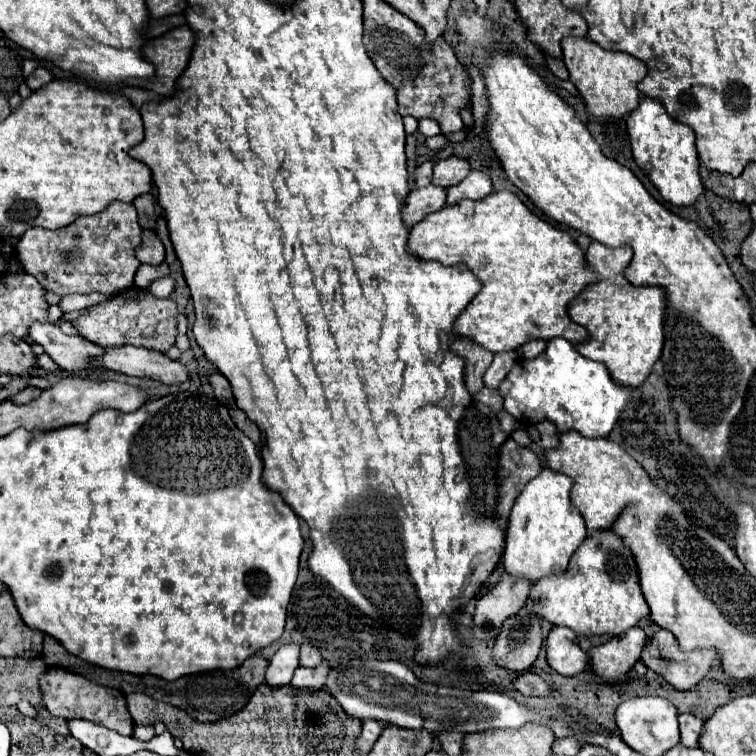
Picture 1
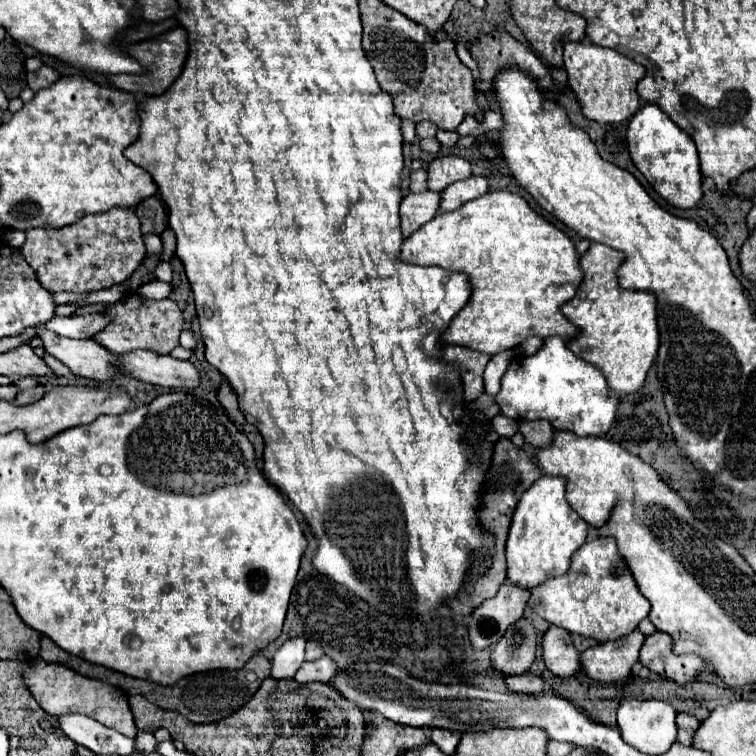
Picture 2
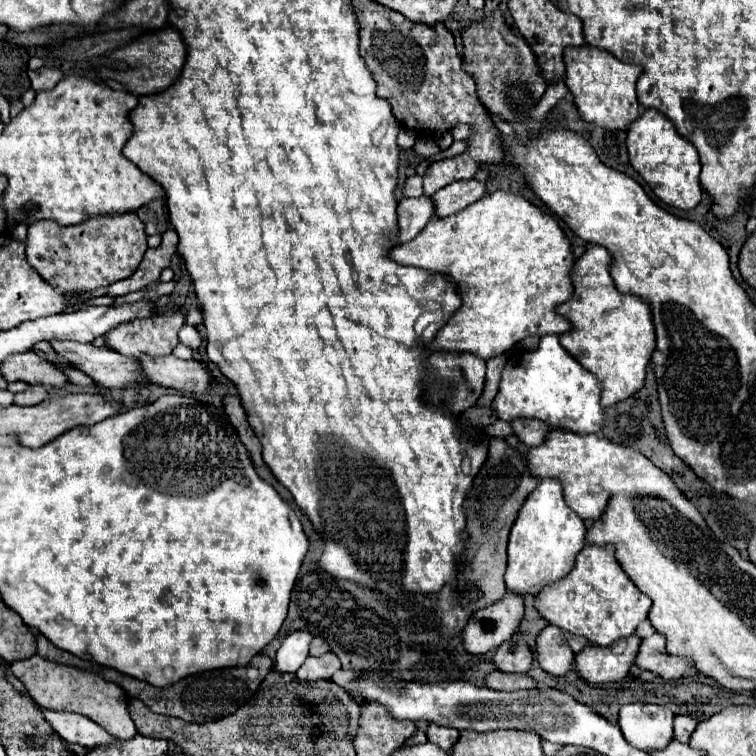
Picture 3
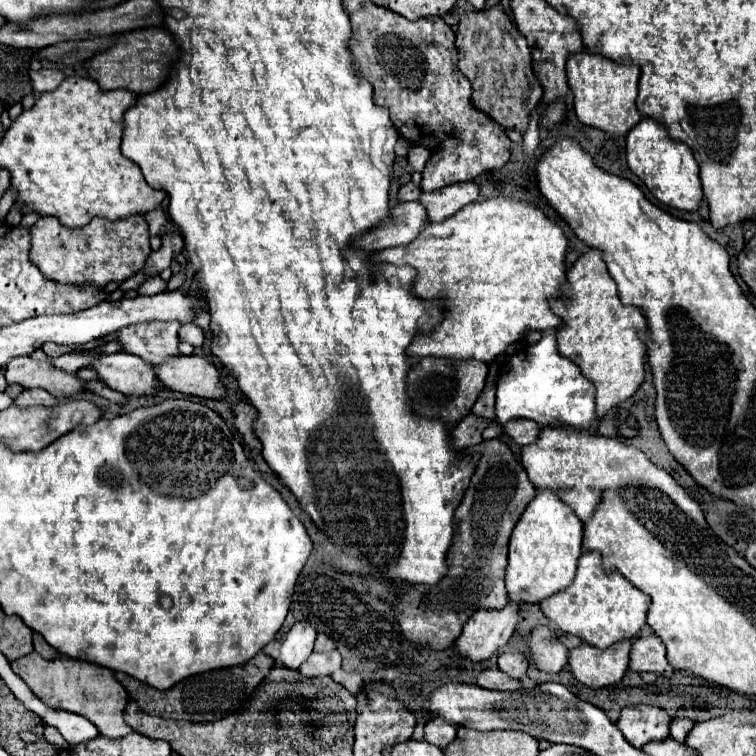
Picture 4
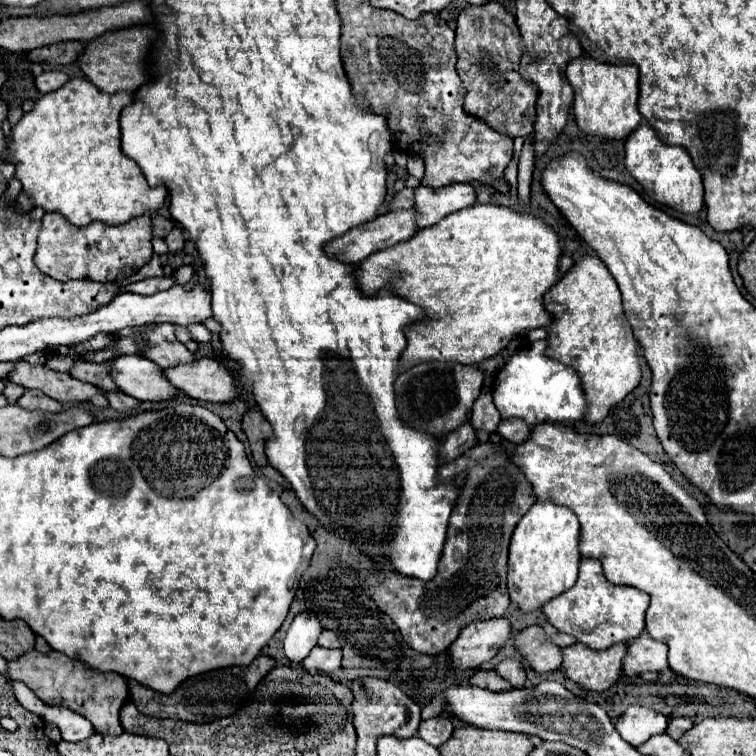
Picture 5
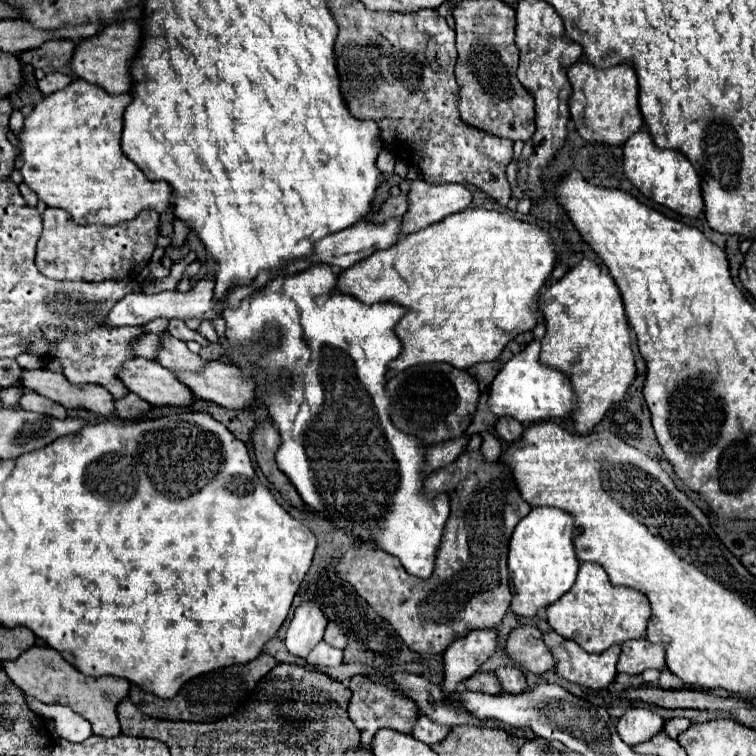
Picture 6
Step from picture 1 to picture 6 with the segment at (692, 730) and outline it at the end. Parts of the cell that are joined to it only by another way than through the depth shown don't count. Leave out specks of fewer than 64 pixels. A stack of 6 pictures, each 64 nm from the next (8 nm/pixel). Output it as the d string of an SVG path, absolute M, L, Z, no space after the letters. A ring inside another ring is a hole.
M672 718L672 720L666 720L664 722L664 730L672 738L678 738L678 734L682 734L688 726L690 726L690 720L686 720L686 718Z

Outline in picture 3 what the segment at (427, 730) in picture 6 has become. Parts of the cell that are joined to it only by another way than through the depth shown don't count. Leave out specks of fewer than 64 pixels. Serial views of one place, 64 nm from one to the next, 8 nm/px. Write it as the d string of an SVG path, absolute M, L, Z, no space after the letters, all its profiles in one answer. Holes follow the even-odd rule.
M430 724L428 730L426 730L426 736L432 744L438 744L442 750L450 750L452 744L458 740L458 730L454 728L444 728L444 726L438 726L438 724Z

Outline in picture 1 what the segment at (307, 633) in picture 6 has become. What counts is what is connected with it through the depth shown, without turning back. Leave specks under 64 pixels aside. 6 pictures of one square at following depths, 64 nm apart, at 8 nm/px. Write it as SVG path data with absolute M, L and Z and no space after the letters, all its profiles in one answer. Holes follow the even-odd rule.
M284 644L270 660L270 666L266 672L266 684L272 684L272 686L290 684L294 670L298 666L300 666L300 644Z

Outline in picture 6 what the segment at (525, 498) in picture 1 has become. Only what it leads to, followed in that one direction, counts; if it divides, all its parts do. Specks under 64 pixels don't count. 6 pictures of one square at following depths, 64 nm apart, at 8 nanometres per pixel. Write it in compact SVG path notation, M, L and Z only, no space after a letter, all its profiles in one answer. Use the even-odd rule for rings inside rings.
M550 506L532 508L526 518L522 518L510 538L508 570L512 574L512 604L510 610L518 616L536 616L540 608L546 608L564 596L578 574L578 560L572 546L574 520L564 510Z

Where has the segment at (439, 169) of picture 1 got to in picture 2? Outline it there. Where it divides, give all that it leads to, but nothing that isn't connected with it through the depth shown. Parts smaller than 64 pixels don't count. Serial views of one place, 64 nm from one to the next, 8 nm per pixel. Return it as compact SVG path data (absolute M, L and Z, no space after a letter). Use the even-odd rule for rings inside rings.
M449 157L434 159L428 166L428 190L442 192L452 182L472 176L472 166L464 158Z

